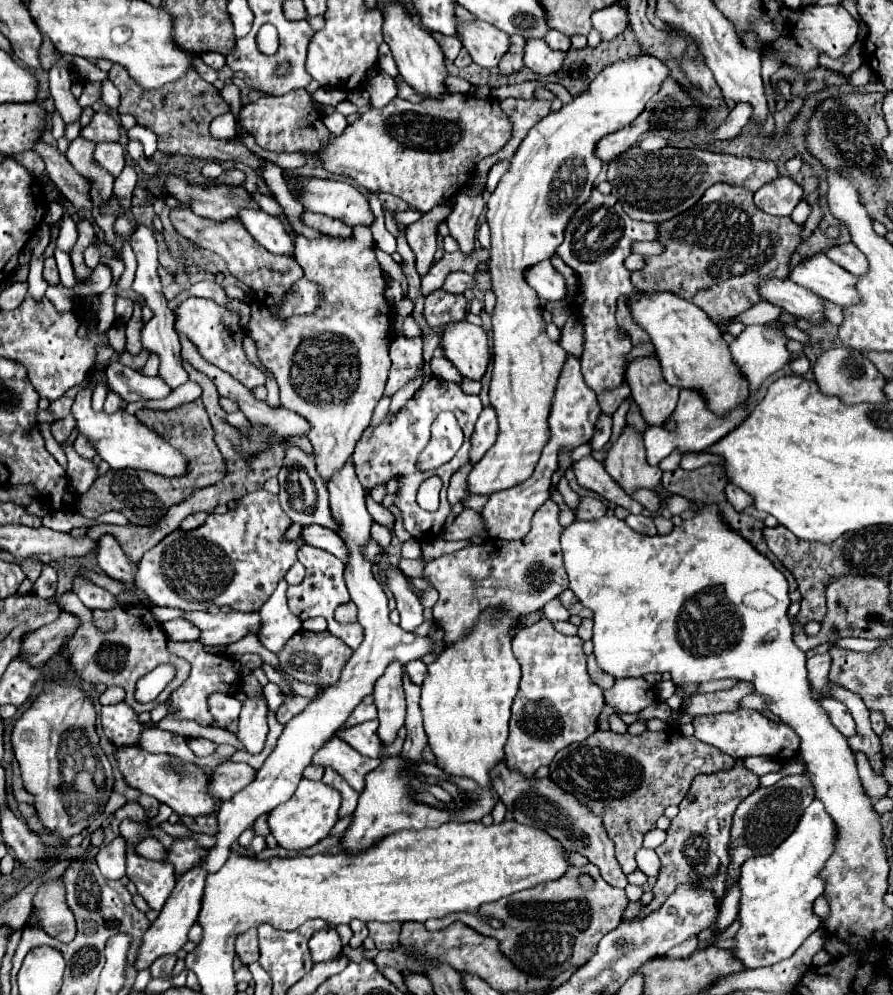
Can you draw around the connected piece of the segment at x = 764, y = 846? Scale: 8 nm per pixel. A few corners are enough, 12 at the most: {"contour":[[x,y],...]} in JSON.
{"contour":[[807,774],[747,796],[733,814],[727,890],[771,854],[813,802]]}

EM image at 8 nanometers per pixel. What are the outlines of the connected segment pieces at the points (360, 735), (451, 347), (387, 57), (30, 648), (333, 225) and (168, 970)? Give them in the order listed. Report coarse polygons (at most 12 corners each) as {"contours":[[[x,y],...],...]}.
{"contours":[[[379,722],[343,730],[339,738],[369,758],[401,754],[403,738],[383,746]],[[467,320],[443,328],[445,358],[469,380],[491,360],[489,338]],[[387,44],[379,48],[379,68],[393,78],[399,76],[395,70],[391,50]],[[63,612],[27,634],[19,656],[43,666],[75,632],[79,618]],[[305,212],[303,222],[321,234],[351,236],[353,228],[325,214]],[[175,954],[161,956],[149,968],[151,978],[169,978]]]}

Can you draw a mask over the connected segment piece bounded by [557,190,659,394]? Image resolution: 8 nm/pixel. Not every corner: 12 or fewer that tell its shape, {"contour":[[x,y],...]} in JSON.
{"contour":[[593,190],[557,256],[581,278],[581,372],[619,388],[631,338],[617,300],[639,292],[623,262],[659,224],[631,220]]}

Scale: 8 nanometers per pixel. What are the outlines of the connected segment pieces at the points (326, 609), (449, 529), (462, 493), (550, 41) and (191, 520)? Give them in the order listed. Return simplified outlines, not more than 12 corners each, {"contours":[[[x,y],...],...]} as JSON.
{"contours":[[[319,548],[299,550],[305,580],[289,586],[291,612],[323,616],[347,596],[344,564]],[[463,510],[441,532],[443,540],[469,540],[487,534],[479,514]],[[471,464],[461,466],[449,484],[449,504],[459,504],[465,490]],[[549,30],[543,38],[553,50],[569,50],[571,40],[565,34]],[[197,512],[181,522],[181,530],[199,528],[207,518],[207,512]]]}

